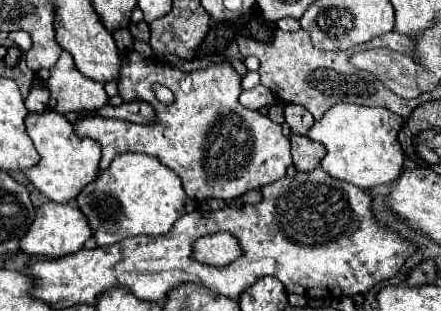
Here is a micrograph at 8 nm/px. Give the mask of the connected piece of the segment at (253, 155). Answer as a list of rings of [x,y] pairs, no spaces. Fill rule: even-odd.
[[[132,50],[122,58],[122,100],[148,102],[156,112],[156,120],[150,124],[134,124],[115,118],[86,118],[74,122],[74,130],[78,136],[100,142],[100,170],[106,170],[118,154],[144,152],[158,158],[182,178],[188,198],[196,202],[206,198],[234,200],[248,190],[284,178],[286,168],[292,164],[290,142],[284,136],[282,126],[240,104],[240,80],[240,74],[228,62],[196,72],[178,72],[164,66],[158,58],[146,60]],[[156,82],[174,92],[174,104],[166,106],[154,98],[152,84]]]

